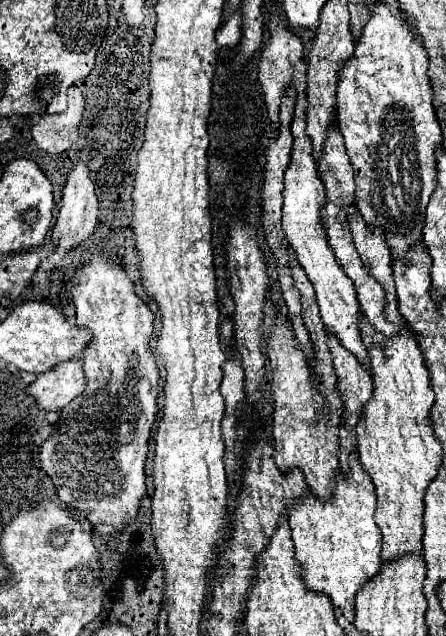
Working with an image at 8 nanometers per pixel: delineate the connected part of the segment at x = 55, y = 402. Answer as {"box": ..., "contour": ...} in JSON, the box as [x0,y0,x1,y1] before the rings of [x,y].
{"box":[26,360,86,410],"contour":[[[68,360],[58,364],[54,370],[38,374],[36,382],[26,388],[26,394],[34,396],[42,410],[62,410],[86,388],[82,372],[82,360]]]}

